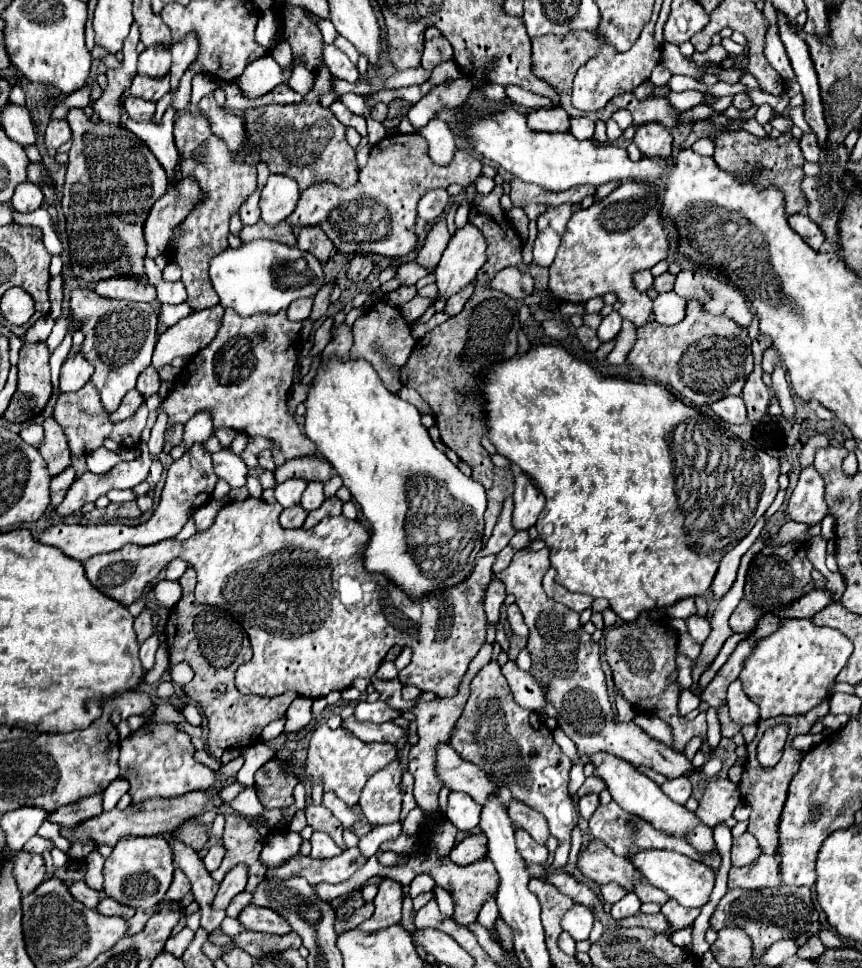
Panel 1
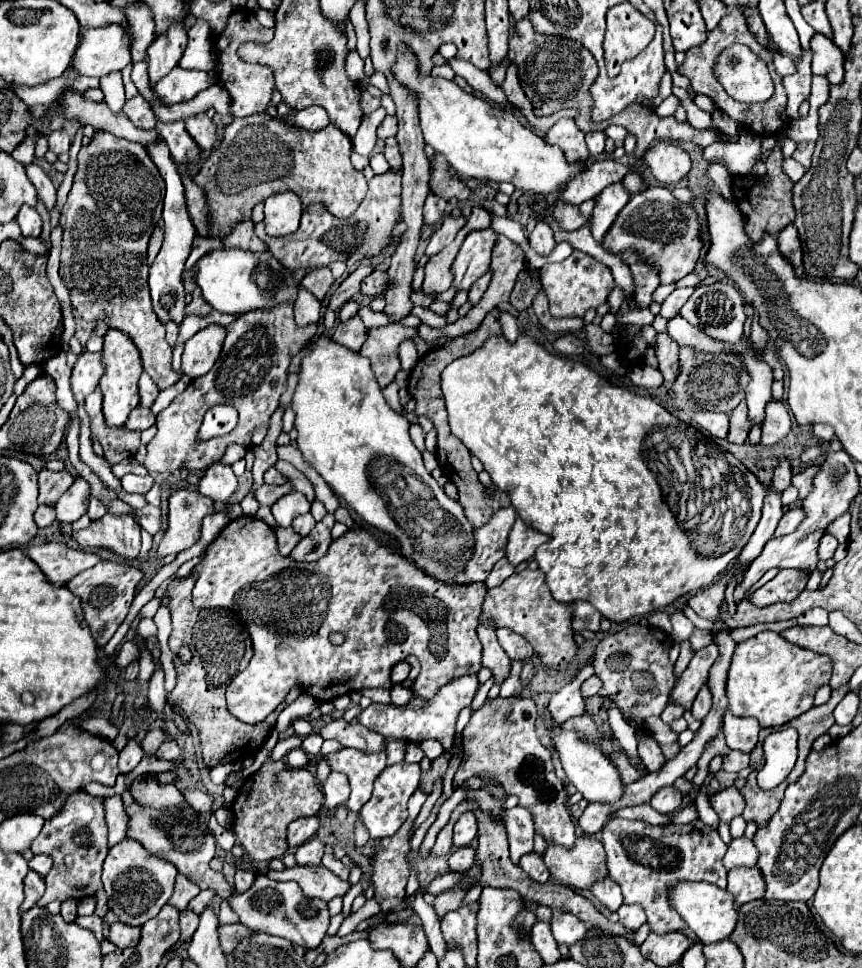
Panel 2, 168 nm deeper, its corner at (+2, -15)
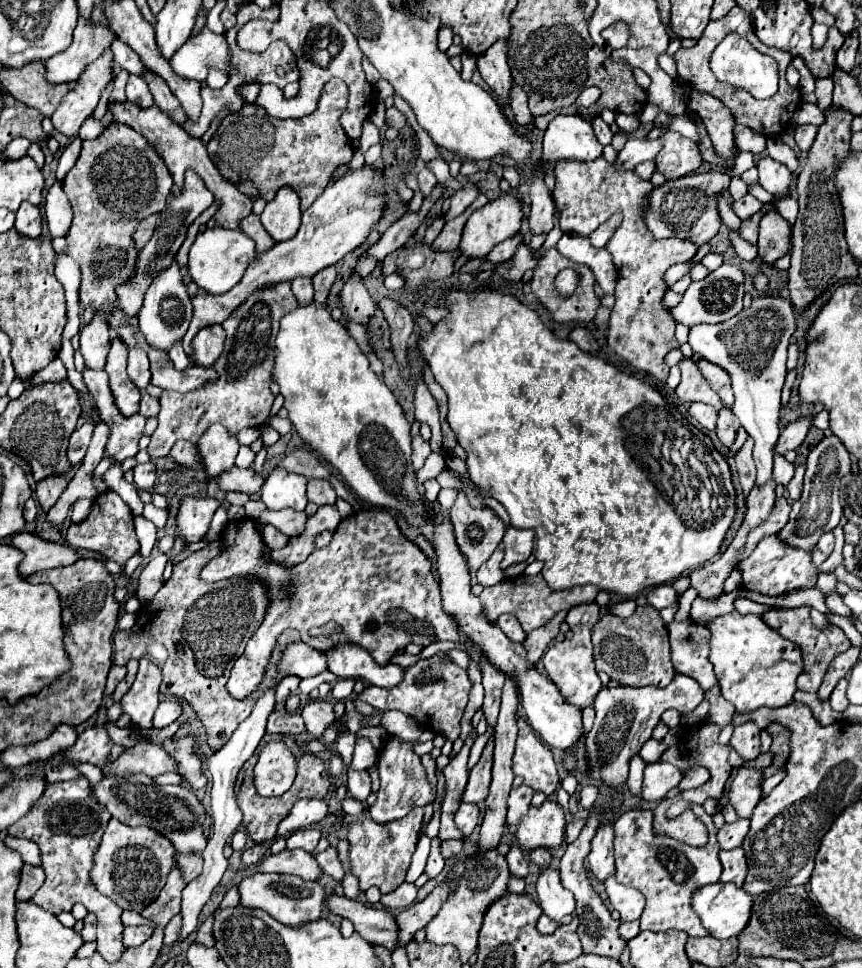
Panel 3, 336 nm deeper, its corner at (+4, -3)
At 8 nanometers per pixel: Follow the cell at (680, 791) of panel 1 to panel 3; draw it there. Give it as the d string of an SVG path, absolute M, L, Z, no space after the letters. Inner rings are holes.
M668 763L646 765L644 783L642 783L642 799L662 801L668 791L678 787L682 777L684 775L674 765L668 765Z

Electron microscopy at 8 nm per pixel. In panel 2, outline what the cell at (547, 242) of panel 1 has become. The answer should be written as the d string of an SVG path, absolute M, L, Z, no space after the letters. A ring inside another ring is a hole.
M546 221L536 223L534 231L528 233L528 241L530 241L530 247L540 255L548 255L556 247L554 237L552 237L552 229L550 229L550 225Z

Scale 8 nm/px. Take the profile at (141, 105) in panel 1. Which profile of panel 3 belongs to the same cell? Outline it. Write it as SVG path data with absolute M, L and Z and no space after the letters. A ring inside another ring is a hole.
M130 75L128 85L126 85L126 101L136 103L138 107L150 107L154 103L152 93L150 93L148 83L144 81L144 77Z

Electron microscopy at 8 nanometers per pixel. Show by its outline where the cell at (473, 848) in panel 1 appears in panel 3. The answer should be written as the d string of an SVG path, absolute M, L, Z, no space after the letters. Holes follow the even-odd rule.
M448 839L448 841L442 841L442 855L444 859L450 859L450 857L456 857L460 851L462 851L464 843L460 839Z

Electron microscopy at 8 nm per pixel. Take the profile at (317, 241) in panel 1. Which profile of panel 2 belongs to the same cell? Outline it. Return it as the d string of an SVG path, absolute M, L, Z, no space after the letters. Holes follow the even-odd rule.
M328 267L310 269L310 275L306 275L306 279L302 279L302 287L306 291L310 291L318 301L322 301L326 297L332 283L334 283L334 277L332 277L332 271Z

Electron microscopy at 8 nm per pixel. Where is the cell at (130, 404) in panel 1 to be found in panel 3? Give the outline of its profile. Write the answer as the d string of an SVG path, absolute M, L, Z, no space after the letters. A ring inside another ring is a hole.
M142 391L142 401L140 401L140 415L144 417L156 417L160 411L160 405L158 405L158 399L156 397L150 397L146 391Z

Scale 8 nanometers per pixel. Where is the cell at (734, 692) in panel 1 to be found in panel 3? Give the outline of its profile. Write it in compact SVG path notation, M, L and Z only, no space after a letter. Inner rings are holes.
M746 721L746 723L734 725L730 745L740 753L742 759L746 761L756 759L760 755L760 729L756 727L756 723Z

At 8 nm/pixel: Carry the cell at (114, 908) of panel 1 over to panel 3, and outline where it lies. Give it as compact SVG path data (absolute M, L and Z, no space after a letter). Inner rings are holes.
M148 925L124 927L124 931L122 931L122 937L124 937L124 945L126 945L126 947L142 945L150 935L152 935L152 927L148 927Z

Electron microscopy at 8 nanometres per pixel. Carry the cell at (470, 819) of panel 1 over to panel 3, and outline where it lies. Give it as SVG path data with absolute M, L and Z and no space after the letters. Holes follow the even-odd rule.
M462 803L460 809L458 809L458 813L456 813L456 817L454 817L456 827L458 827L464 835L470 835L472 829L476 827L476 823L478 823L478 813L480 813L478 805Z

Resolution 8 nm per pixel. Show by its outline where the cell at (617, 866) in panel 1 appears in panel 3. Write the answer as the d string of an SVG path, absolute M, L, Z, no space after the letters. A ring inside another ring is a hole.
M546 799L540 809L530 807L516 833L524 849L558 849L564 843L564 827L566 819L562 809L552 799Z

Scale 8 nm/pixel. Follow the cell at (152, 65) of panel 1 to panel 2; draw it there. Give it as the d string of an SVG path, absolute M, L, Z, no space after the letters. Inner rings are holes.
M182 21L170 23L168 31L158 35L154 39L154 43L150 43L148 73L150 73L152 83L158 83L158 79L162 79L162 75L168 75L168 71L172 71L178 65L178 61L186 49L186 43L188 43L188 31Z

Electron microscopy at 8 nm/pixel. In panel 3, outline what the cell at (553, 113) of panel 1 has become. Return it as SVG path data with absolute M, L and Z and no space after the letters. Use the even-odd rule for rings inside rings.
M556 115L544 133L542 147L542 165L560 159L594 161L604 149L592 125L580 115Z

